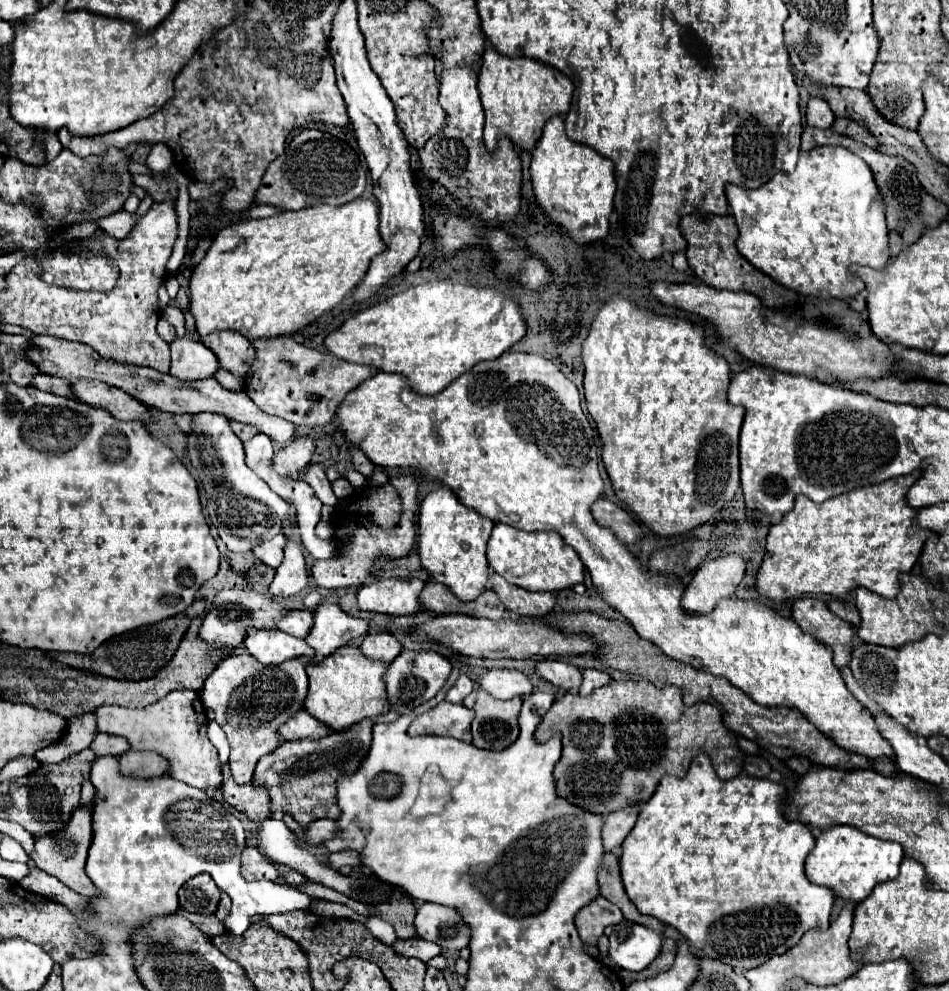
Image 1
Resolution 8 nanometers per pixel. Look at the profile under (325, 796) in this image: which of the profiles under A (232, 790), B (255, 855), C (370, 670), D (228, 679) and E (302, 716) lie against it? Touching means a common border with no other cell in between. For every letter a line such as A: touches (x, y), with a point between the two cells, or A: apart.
A: touches (267, 791)
B: apart
C: touches (351, 724)
D: touches (264, 755)
E: touches (307, 737)

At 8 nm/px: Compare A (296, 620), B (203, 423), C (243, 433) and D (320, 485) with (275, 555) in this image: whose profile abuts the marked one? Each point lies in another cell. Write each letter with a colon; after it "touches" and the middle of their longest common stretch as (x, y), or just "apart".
A: apart
B: touches (267, 540)
C: apart
D: apart

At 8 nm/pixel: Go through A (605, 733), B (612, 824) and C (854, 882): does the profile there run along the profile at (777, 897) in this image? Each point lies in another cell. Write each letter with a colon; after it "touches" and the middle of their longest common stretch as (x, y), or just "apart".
A: touches (673, 775)
B: touches (631, 828)
C: touches (807, 876)

